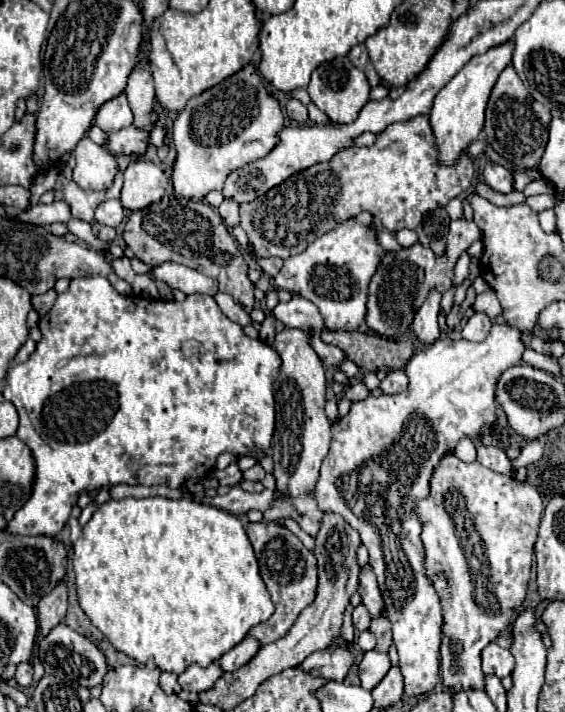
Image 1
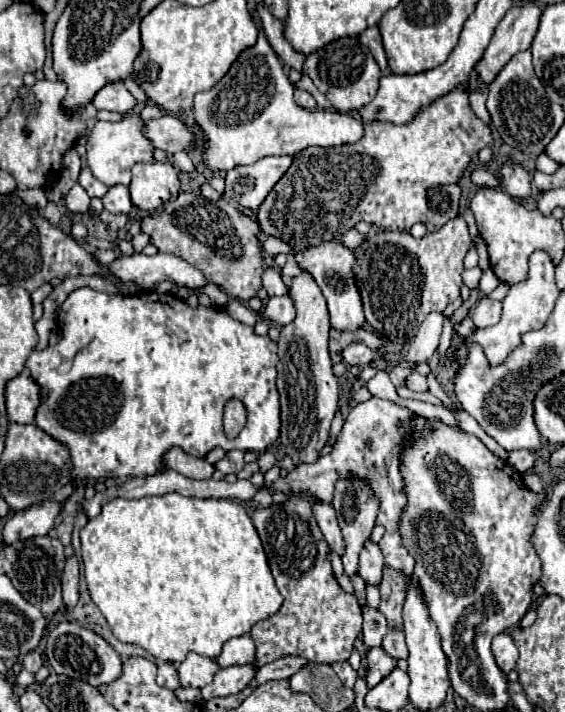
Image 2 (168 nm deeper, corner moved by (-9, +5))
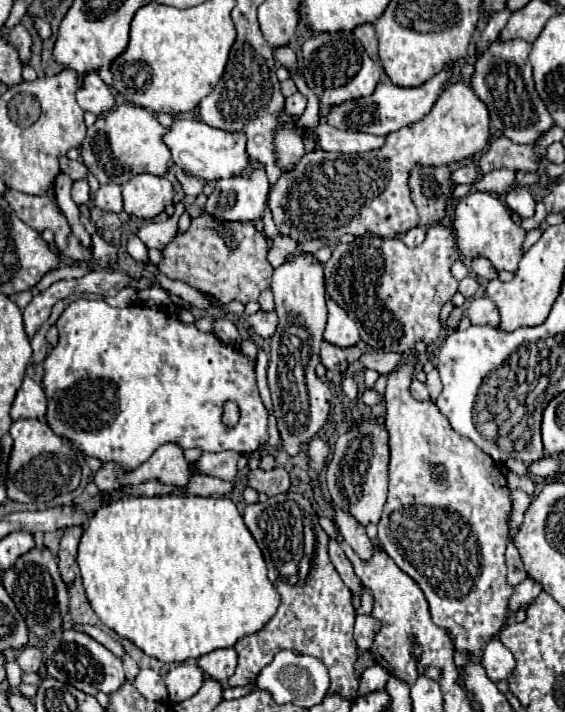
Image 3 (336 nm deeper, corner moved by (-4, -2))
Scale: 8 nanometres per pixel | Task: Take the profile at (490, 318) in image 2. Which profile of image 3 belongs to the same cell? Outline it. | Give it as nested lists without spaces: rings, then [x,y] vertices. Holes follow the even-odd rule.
[[[484,296],[484,298],[474,298],[468,306],[468,318],[472,324],[492,324],[498,326],[500,324],[500,314],[496,304]]]

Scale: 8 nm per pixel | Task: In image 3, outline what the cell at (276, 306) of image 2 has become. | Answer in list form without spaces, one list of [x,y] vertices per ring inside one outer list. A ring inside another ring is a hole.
[[[256,312],[248,316],[248,324],[254,330],[254,334],[262,336],[262,338],[270,338],[276,332],[278,326],[278,316],[276,312]]]

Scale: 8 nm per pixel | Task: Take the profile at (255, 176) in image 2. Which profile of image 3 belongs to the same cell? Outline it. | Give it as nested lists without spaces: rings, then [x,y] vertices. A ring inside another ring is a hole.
[[[262,168],[238,178],[218,180],[204,204],[204,212],[222,222],[256,222],[268,200],[268,178]]]

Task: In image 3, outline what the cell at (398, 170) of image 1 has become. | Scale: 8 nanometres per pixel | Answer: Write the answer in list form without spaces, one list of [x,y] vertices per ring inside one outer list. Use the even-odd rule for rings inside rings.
[[[464,80],[456,84],[448,84],[440,94],[440,98],[434,102],[432,110],[422,120],[408,124],[398,132],[388,134],[386,144],[378,150],[362,152],[362,154],[340,154],[340,152],[336,154],[324,150],[308,152],[300,160],[296,170],[280,176],[278,184],[272,188],[268,196],[276,228],[280,234],[290,234],[300,244],[314,238],[322,238],[328,244],[332,244],[342,234],[352,234],[352,236],[372,234],[382,238],[402,236],[410,228],[418,226],[418,212],[410,200],[410,188],[408,188],[408,174],[412,166],[414,164],[440,166],[440,164],[452,164],[476,156],[488,144],[488,136],[490,136],[490,114],[486,104],[478,100],[474,90]]]

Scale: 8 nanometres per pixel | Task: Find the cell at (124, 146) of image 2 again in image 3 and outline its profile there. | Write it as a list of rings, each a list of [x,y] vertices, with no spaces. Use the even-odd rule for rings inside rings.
[[[120,104],[114,106],[110,112],[98,116],[98,120],[88,128],[86,138],[80,146],[80,154],[84,166],[92,174],[96,174],[100,184],[108,184],[108,182],[126,184],[132,176],[142,172],[164,176],[172,164],[170,150],[162,140],[166,132],[168,128],[158,122],[154,112],[134,104]]]

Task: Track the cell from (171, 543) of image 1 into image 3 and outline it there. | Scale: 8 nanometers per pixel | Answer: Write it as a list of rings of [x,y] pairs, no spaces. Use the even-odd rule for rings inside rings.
[[[172,494],[172,496],[156,496],[156,498],[138,496],[138,498],[112,500],[110,504],[100,506],[98,512],[94,512],[94,516],[90,518],[90,522],[82,534],[80,546],[78,546],[78,566],[80,566],[80,574],[82,574],[88,602],[92,606],[92,610],[96,612],[96,616],[108,628],[112,628],[118,636],[132,640],[142,652],[146,652],[148,656],[158,658],[162,662],[186,662],[188,658],[196,660],[196,658],[204,656],[212,650],[230,648],[240,638],[262,630],[270,622],[270,618],[276,614],[278,604],[280,604],[280,596],[266,576],[266,562],[264,562],[262,550],[258,548],[256,540],[252,538],[250,530],[246,528],[242,514],[238,512],[236,504],[224,496],[202,498],[202,496],[176,496],[176,494]]]

